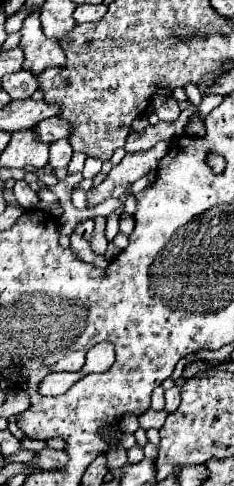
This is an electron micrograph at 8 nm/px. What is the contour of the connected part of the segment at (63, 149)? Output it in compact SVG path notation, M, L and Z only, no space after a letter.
M59 139L59 141L49 143L49 165L53 169L65 169L71 155L73 155L73 149L67 139Z

